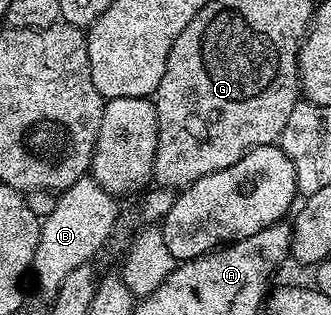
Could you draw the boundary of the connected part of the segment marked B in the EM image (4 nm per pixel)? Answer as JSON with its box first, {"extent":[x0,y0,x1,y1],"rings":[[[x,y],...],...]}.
{"extent":[32,177,118,293],"rings":[[[86,177],[75,181],[75,185],[57,195],[57,204],[51,213],[41,220],[39,245],[33,258],[32,278],[37,278],[37,287],[41,291],[56,293],[59,285],[79,265],[96,260],[96,255],[106,250],[107,244],[117,230],[118,200],[103,185]]]}

